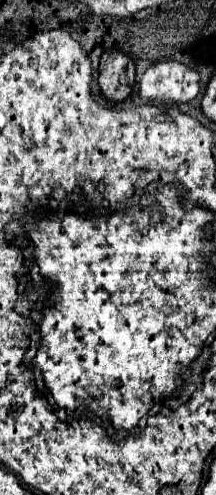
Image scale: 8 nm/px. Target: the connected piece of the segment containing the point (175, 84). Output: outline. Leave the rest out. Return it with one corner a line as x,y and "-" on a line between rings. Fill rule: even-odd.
158,62
150,66
140,82
140,96
150,102
182,104
200,92
200,74
194,66
182,62

